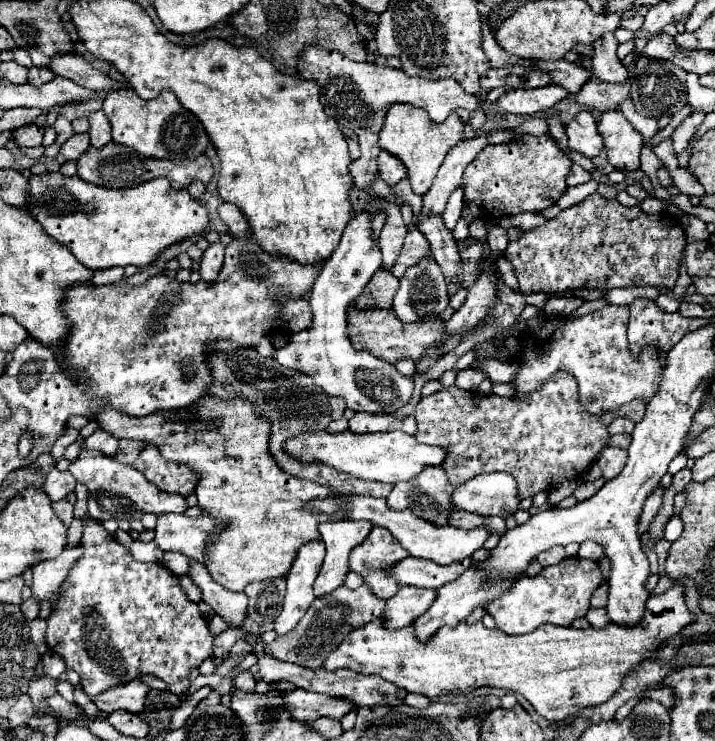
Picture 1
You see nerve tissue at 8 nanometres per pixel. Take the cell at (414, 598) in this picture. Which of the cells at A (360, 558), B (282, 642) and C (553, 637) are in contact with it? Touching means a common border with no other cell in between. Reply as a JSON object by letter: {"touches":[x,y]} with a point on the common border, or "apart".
{"A":{"touches":[395,593]},"B":{"touches":[385,607]},"C":{"touches":[392,627]}}

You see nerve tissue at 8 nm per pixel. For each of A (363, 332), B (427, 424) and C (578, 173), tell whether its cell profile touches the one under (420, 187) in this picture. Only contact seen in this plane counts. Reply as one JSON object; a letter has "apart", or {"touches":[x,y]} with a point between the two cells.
{"A":"apart","B":"apart","C":"apart"}

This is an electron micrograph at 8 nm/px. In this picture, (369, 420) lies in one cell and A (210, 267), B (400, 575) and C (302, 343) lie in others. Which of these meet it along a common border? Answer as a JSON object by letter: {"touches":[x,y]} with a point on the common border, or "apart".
{"A":"apart","B":"apart","C":{"touches":[374,412]}}

